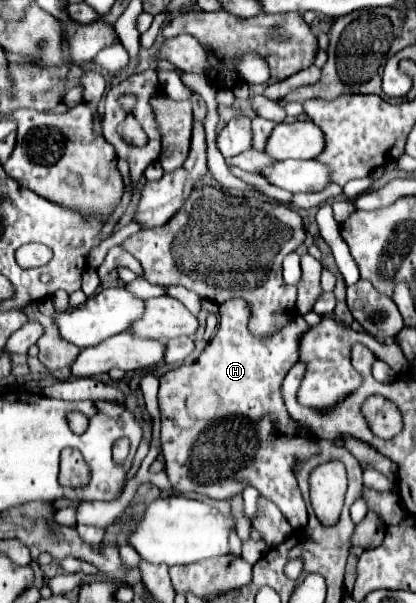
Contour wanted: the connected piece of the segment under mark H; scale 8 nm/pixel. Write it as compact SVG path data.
M242 298L220 304L220 328L200 358L194 364L170 370L160 378L158 402L166 474L176 492L196 492L214 500L230 500L246 486L254 486L262 496L272 500L282 510L294 530L300 530L308 524L308 512L294 476L294 466L318 456L320 446L308 428L290 418L280 388L284 376L300 358L300 340L310 326L302 316L296 316L284 328L272 334L254 336L248 328L250 316L250 304Z

